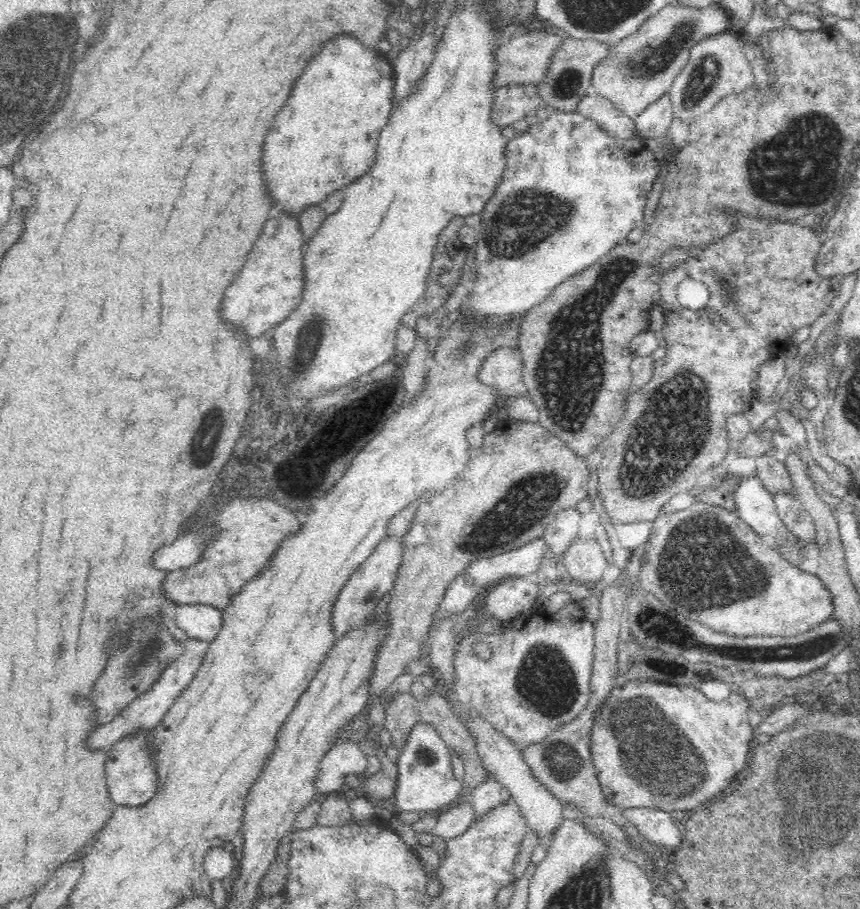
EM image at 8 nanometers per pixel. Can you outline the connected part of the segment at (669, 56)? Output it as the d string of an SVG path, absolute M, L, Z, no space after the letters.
M673 2L660 13L651 16L642 23L642 26L626 38L621 39L615 45L611 45L609 53L604 60L601 60L595 67L592 75L592 89L608 100L622 111L624 115L635 119L645 108L651 106L658 98L662 98L672 88L674 78L684 70L688 64L691 48L694 48L700 41L724 32L728 28L731 15L720 5L708 6L708 8L691 8Z

